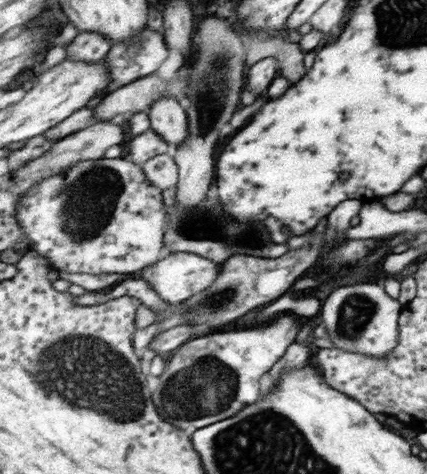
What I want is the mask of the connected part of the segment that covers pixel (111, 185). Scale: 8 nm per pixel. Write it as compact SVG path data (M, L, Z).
M128 157L101 158L95 161L81 161L81 163L73 165L71 169L67 169L66 172L47 178L37 188L23 196L22 201L19 201L17 220L23 228L23 232L27 234L25 241L30 245L30 249L37 250L39 254L45 256L47 261L52 263L52 269L69 273L129 273L138 276L145 268L159 263L159 255L161 255L161 249L163 249L166 241L166 224L169 213L168 208L163 203L162 190L150 183L143 166L137 165Z

